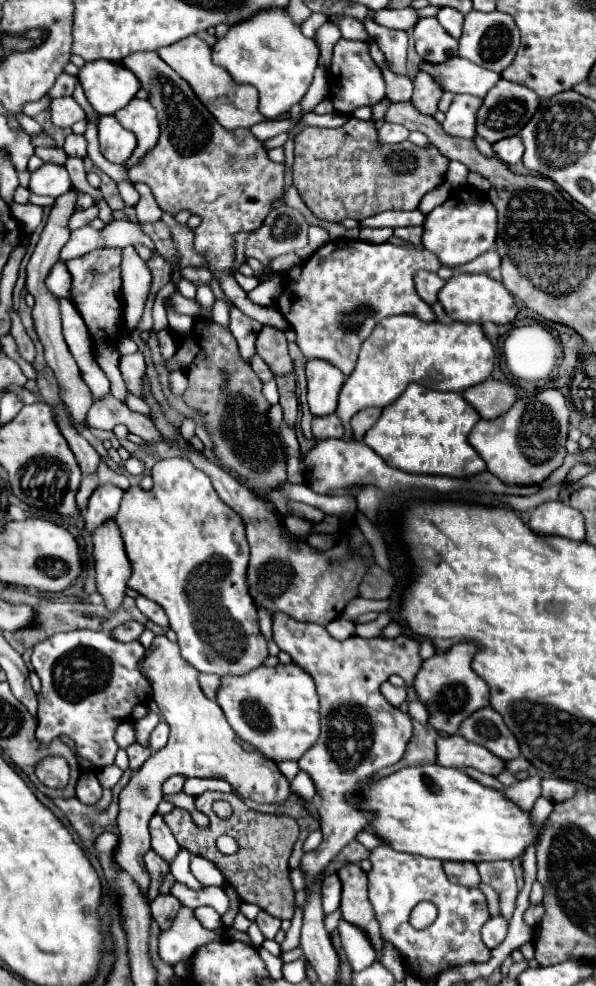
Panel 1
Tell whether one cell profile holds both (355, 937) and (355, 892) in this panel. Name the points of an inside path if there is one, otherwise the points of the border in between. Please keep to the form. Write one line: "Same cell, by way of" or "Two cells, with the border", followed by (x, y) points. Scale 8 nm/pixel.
Two cells, with the border (341, 919), (347, 920), (350, 924), (363, 927), (367, 935), (371, 937), (372, 944), (375, 945), (378, 954)

